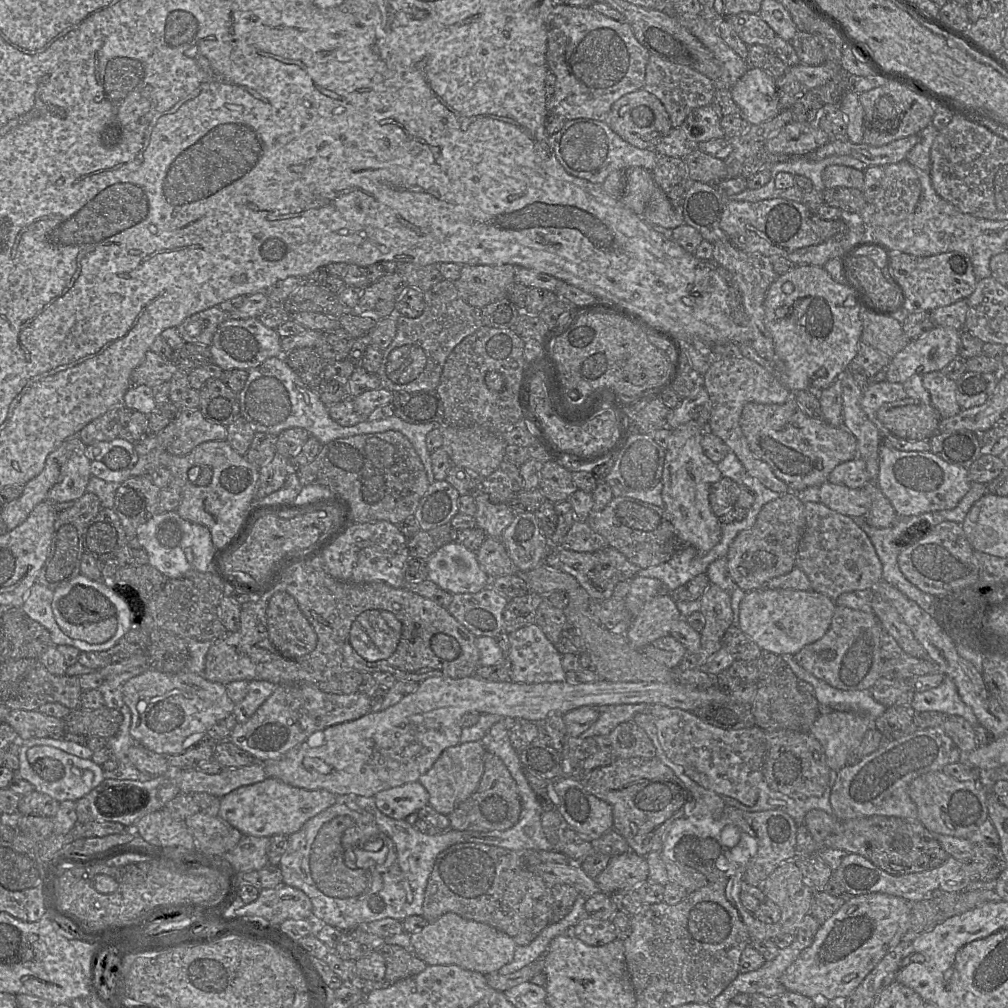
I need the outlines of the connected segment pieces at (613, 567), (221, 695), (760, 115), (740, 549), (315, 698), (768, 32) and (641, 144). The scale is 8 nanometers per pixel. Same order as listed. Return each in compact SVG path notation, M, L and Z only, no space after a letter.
M554 546L548 552L545 558L545 564L572 575L578 580L591 598L602 600L611 598L619 582L630 581L641 569L611 546L594 552L576 552L564 546Z
M147 670L125 683L123 699L131 711L130 734L135 743L164 756L184 753L235 708L226 685L187 671L166 673Z
M750 67L730 89L731 97L749 124L760 124L780 113L775 78L767 71Z
M788 491L766 503L757 515L754 525L738 533L729 546L726 555L727 567L736 587L749 592L764 587L775 577L789 573L795 567L805 524L805 506L796 496L796 492Z
M312 683L277 684L272 695L244 723L237 723L229 740L250 753L257 761L266 762L281 757L304 743L316 731L343 722L356 720L372 711L373 702L364 693L327 693Z
M741 12L726 21L729 21L734 31L748 46L769 46L776 37L773 29L758 14Z
M643 88L618 99L612 105L605 122L623 140L640 149L655 150L655 146L672 130L671 120L664 105Z

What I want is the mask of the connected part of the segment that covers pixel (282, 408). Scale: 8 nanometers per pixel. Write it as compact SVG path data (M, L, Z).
M282 356L268 358L259 366L249 369L248 379L244 388L238 393L238 398L239 414L245 418L255 433L279 435L289 428L303 428L309 432L310 436L325 445L338 438L389 430L399 431L409 439L419 455L425 467L429 483L432 484L436 481L432 469L431 453L426 445L426 438L439 424L411 424L393 415L382 420L363 420L354 426L343 427L330 417L328 408L321 402L317 393L313 393L306 387Z

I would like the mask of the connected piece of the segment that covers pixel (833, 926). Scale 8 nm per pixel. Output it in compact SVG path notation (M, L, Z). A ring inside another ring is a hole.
M884 893L849 897L821 924L809 947L804 949L780 978L788 992L808 998L824 997L832 1000L848 997L883 957L907 937L911 903L904 898Z

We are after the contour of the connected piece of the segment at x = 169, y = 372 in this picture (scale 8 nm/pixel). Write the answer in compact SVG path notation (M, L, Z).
M151 349L146 352L145 358L131 373L131 386L146 385L154 387L162 382L170 381L178 371L176 365L161 357Z

